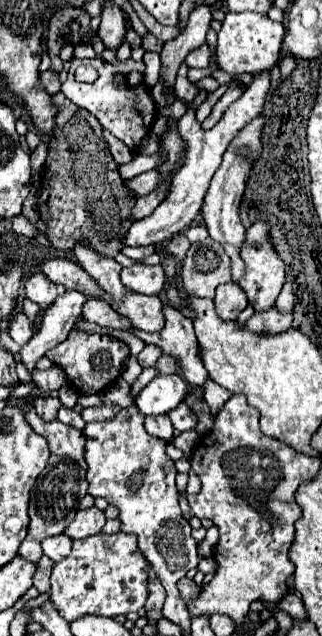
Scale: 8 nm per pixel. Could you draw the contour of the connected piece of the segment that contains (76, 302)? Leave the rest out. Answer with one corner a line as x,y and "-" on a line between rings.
67,290
45,310
39,330
33,332
33,336
19,350
21,362
25,364
31,376
35,372
35,364
39,362
39,358
69,336
75,320
81,316
81,306
85,304
85,300
85,294

